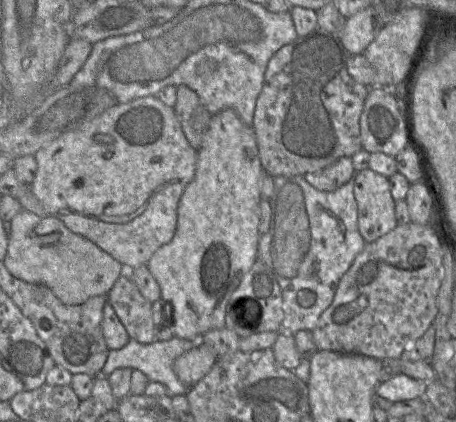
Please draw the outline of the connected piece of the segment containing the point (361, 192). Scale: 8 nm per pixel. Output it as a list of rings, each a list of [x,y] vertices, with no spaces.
[[[367,168],[359,171],[354,183],[354,197],[358,211],[358,229],[366,243],[371,243],[397,226],[395,205],[389,178]]]

